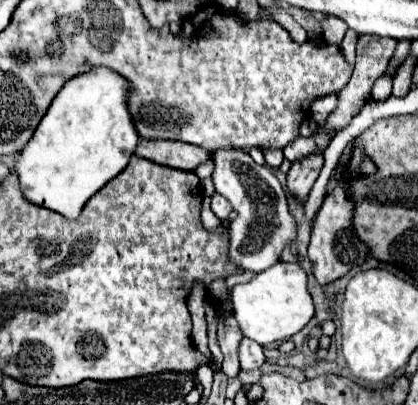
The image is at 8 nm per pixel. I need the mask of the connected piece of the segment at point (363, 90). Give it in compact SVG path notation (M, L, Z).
M359 36L359 42L357 42L357 62L355 62L355 68L353 68L353 76L349 80L349 84L339 92L339 104L337 104L337 110L329 116L329 120L319 126L317 132L333 132L337 134L341 128L345 128L353 116L361 110L361 106L365 104L375 80L385 72L387 64L389 64L389 58L391 54L395 52L395 46L397 46L397 40L391 40L391 38L377 38L377 36Z

